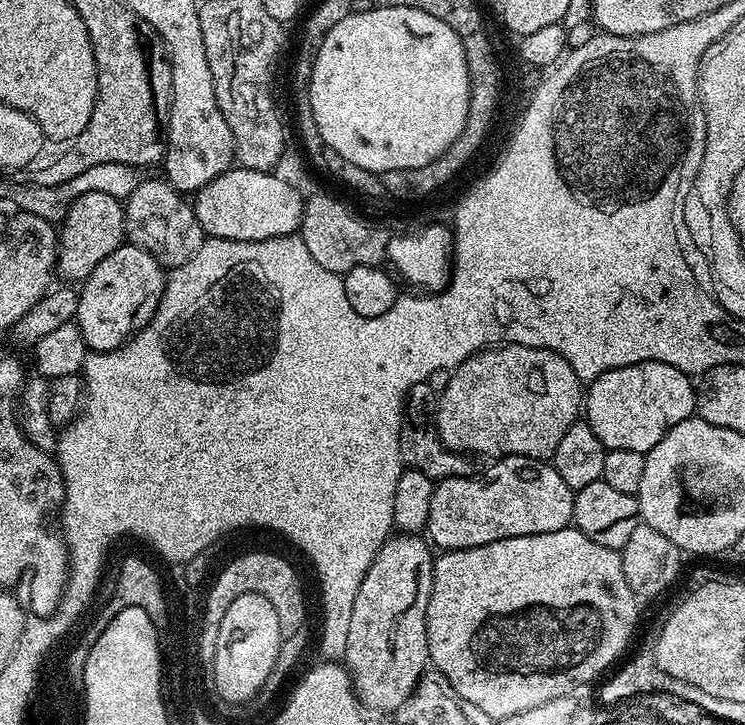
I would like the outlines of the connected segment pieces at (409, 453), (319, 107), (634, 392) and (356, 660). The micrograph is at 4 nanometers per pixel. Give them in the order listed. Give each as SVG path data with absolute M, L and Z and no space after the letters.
M425 382L422 384L416 384L414 387L408 391L408 395L404 402L404 421L402 422L402 426L400 427L400 463L403 465L404 468L413 468L414 470L422 470L422 474L426 474L430 477L431 480L434 482L439 482L441 480L445 480L446 478L454 478L457 476L458 478L470 478L471 476L480 476L483 474L485 470L485 465L481 463L479 459L473 458L469 453L466 452L452 452L448 448L444 447L444 443L440 441L439 434L436 433L436 405L438 403L438 392L437 389L434 387L431 388L431 383Z
M368 6L365 12L359 12L359 10L349 12L346 18L342 18L342 22L338 22L338 26L330 30L330 34L322 38L322 46L312 60L312 77L308 87L308 97L312 107L311 116L318 126L318 134L323 147L329 148L329 153L346 158L348 162L354 162L355 165L362 166L365 170L379 174L386 170L405 170L411 167L426 166L427 163L439 158L458 139L467 124L468 107L471 102L471 79L468 76L463 44L458 34L445 22L439 21L431 14L426 14L423 10L406 6L390 6L389 8Z
M661 360L638 362L602 374L587 385L582 412L605 449L647 453L670 428L696 411L696 390L691 375Z
M393 534L384 541L374 562L370 562L370 570L366 570L366 578L362 578L362 586L358 586L358 594L354 597L354 611L350 614L350 634L346 637L346 650L342 660L351 675L357 697L369 709L400 708L410 698L420 676L429 667L426 610L432 589L433 563L433 549L423 535Z

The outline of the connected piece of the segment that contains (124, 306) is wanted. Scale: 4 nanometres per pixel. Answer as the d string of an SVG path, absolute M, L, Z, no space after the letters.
M131 242L102 258L79 285L75 324L84 344L93 352L112 352L124 345L145 322L152 319L164 292L166 269L146 250Z

